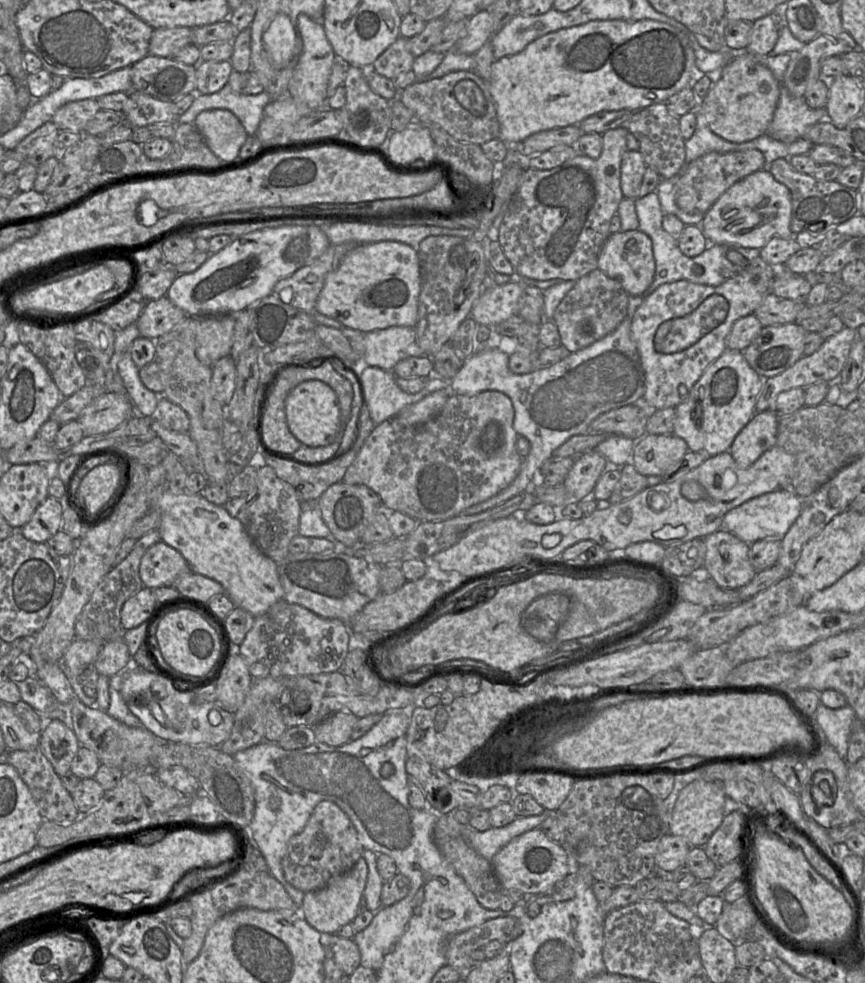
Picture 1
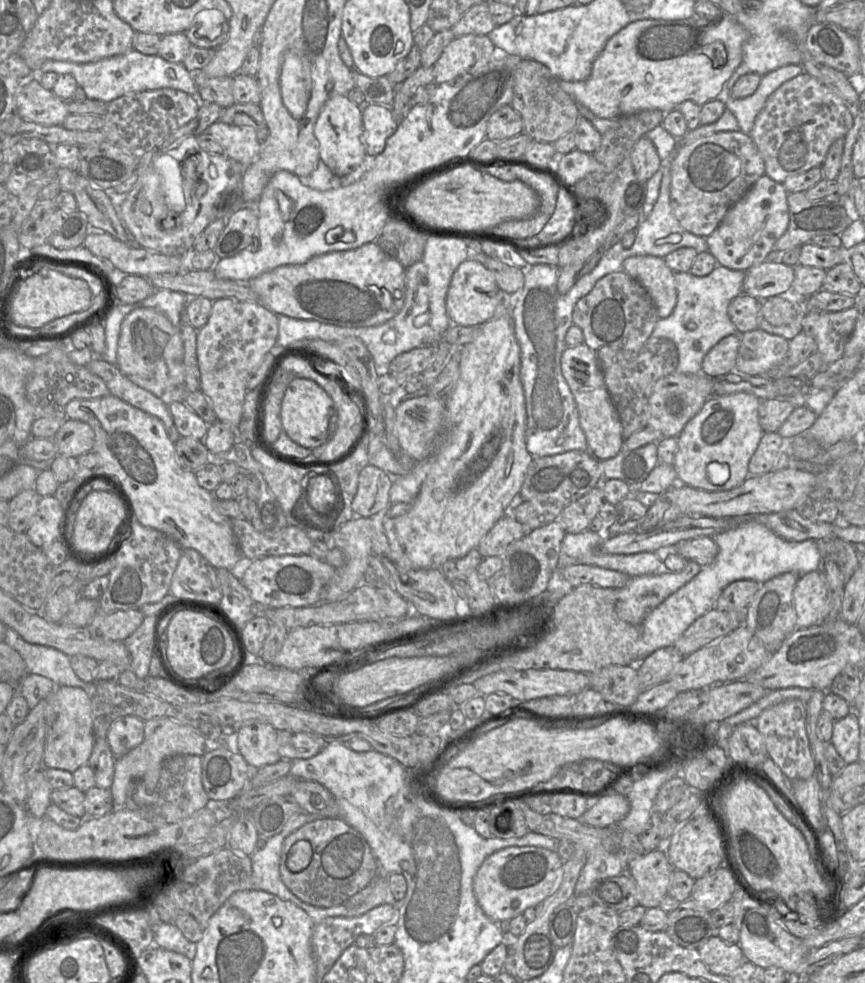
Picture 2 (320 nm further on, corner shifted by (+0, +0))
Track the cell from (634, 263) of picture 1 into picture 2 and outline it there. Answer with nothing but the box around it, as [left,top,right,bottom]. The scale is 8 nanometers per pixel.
[622,256,677,319]

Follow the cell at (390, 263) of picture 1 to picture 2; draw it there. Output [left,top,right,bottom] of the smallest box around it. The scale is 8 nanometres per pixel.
[249,241,406,327]

